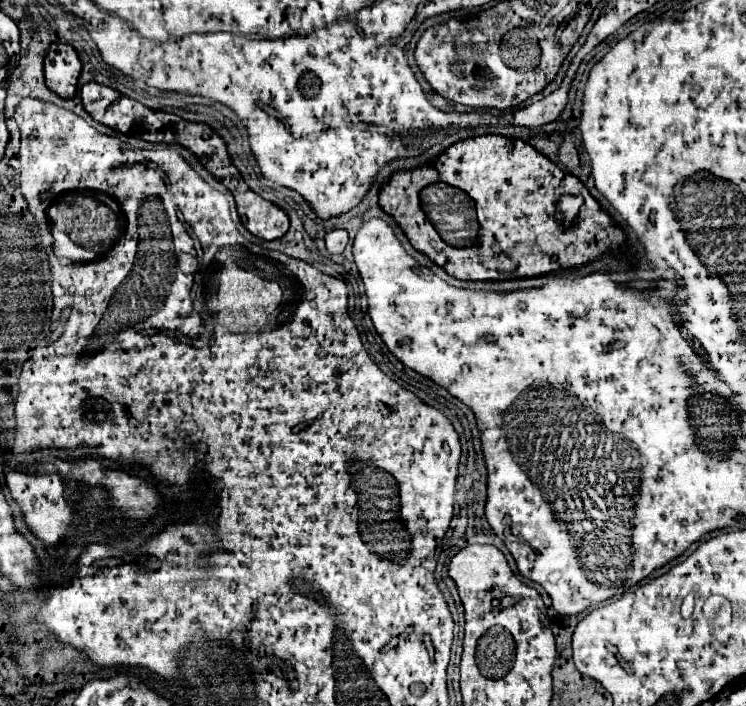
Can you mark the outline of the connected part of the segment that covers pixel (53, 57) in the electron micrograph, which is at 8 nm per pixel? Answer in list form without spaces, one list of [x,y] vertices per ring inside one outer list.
[[[62,42],[50,44],[48,54],[44,58],[44,76],[52,92],[62,98],[72,98],[76,92],[80,70],[82,64],[72,46]]]

